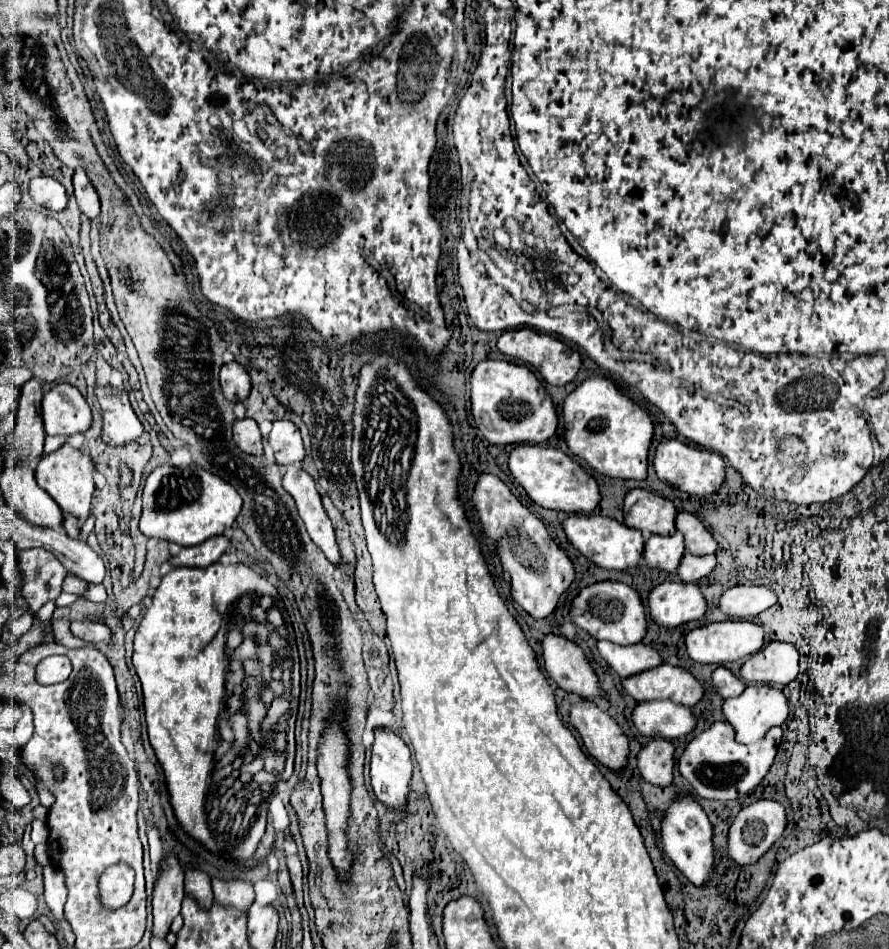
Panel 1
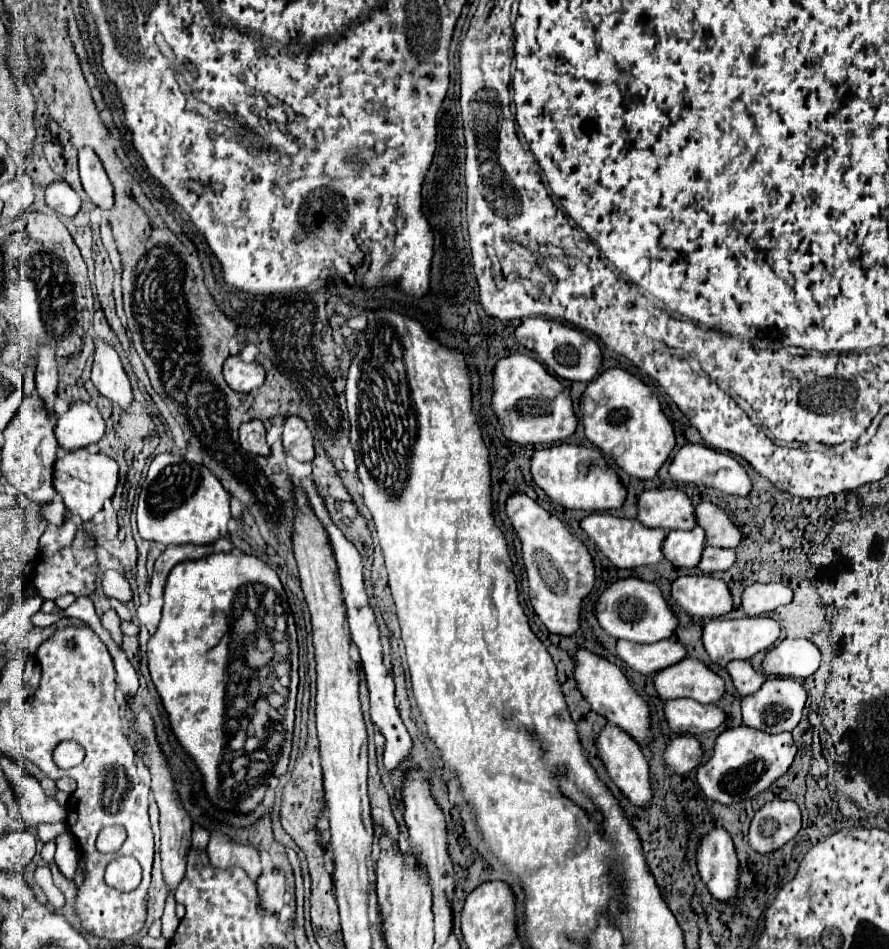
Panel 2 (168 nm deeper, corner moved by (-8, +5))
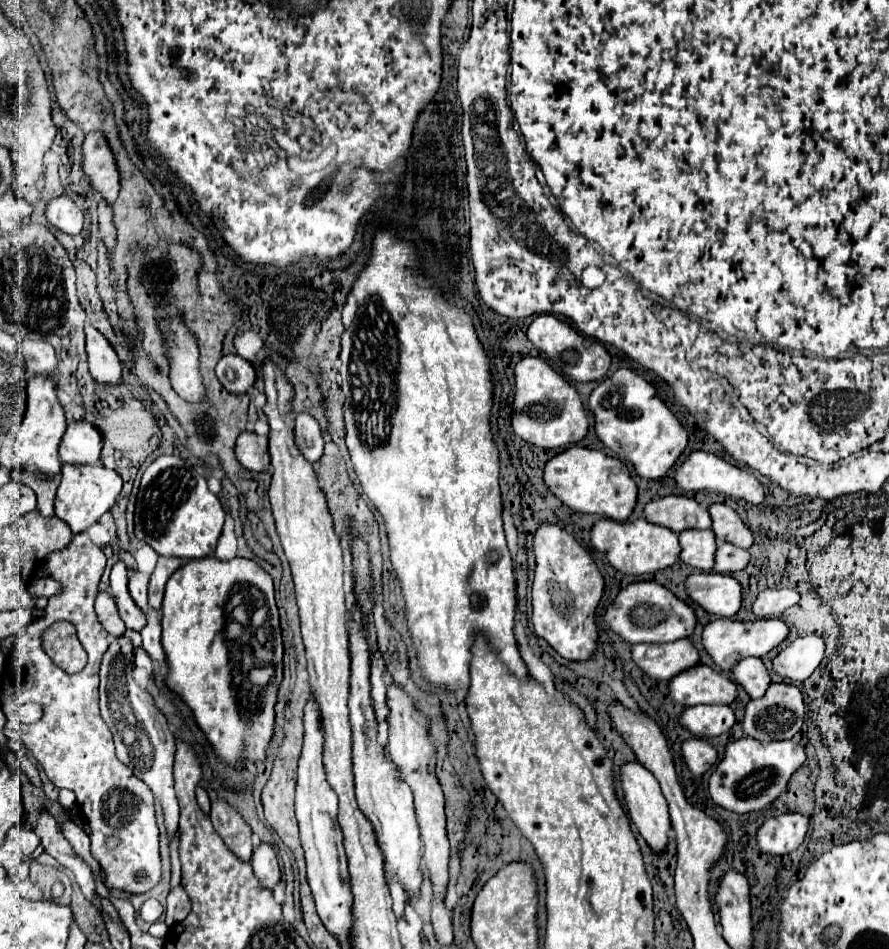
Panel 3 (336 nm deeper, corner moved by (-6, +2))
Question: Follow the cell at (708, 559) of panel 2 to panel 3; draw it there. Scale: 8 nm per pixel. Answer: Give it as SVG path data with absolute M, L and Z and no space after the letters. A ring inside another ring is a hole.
M721 544L717 548L717 564L715 564L715 572L721 572L721 574L727 574L727 572L737 572L737 570L743 570L751 560L751 554L749 550L743 550L735 544Z

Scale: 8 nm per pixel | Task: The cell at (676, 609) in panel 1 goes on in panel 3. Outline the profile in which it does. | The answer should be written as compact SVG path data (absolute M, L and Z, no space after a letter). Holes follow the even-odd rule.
M699 572L687 578L687 592L693 602L705 608L709 614L731 618L739 612L743 590L741 584L727 574Z

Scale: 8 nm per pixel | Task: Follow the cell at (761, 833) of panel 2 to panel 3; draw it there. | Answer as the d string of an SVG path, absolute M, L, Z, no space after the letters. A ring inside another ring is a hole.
M779 814L767 818L757 832L757 844L765 854L789 854L801 846L809 828L809 820L803 814Z

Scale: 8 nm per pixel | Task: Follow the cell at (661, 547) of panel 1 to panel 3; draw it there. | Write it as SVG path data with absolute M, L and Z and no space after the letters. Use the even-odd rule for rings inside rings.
M685 530L679 534L681 544L681 560L699 570L713 570L715 564L715 534L713 530Z

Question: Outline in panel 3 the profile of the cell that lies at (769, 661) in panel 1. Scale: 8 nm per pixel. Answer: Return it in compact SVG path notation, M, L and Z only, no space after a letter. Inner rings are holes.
M801 636L773 660L773 670L791 682L807 680L821 664L825 644L819 636Z

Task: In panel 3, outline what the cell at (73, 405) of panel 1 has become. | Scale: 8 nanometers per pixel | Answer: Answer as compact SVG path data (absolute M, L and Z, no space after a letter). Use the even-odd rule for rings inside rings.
M81 420L67 426L59 454L65 464L95 464L103 448L103 438L93 424Z

